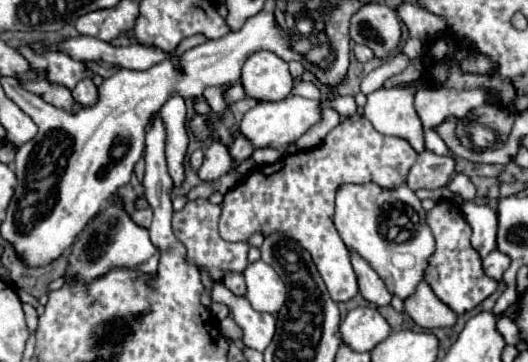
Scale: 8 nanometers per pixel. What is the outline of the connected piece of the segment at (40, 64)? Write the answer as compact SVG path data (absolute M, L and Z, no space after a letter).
M25 45L19 47L17 51L29 59L29 63L35 71L45 71L53 83L65 85L69 89L73 89L85 75L89 75L89 71L83 63L69 59L69 55L65 55L65 53L45 51L45 55L33 55L33 51L29 51L29 47L25 47Z

